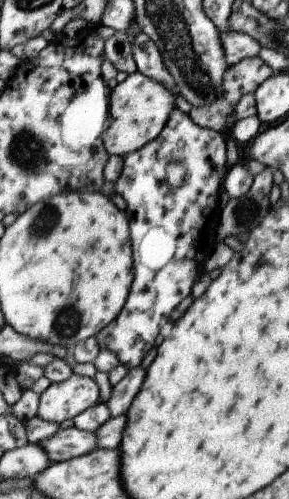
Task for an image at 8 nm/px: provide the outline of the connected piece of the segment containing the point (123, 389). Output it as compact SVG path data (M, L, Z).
M139 366L127 369L122 379L111 387L109 398L105 404L112 417L125 414L144 380L144 375L144 370L141 370Z

